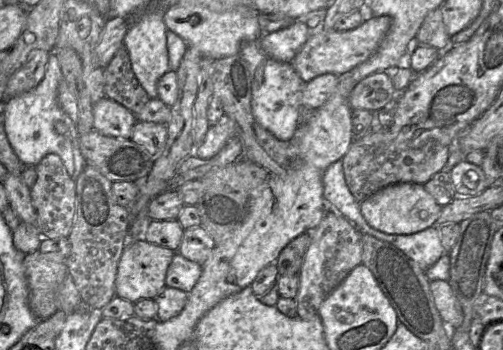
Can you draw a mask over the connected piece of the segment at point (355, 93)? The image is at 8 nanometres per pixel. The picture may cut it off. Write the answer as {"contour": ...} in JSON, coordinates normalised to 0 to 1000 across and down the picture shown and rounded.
{"contour":[[[765,206],[742,209],[718,229],[698,260],[694,303],[698,314],[726,311],[736,320],[773,306],[789,280],[779,226]]]}

